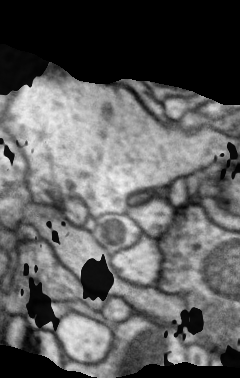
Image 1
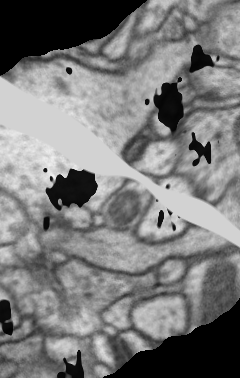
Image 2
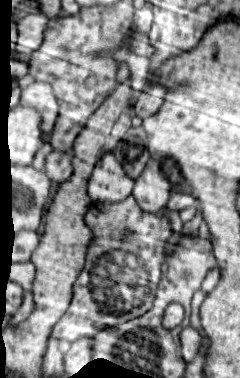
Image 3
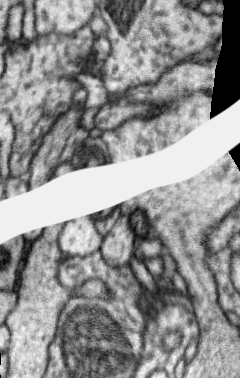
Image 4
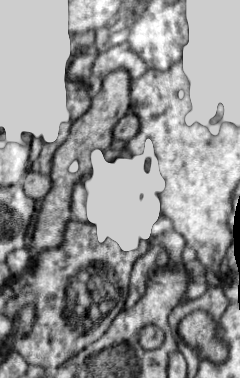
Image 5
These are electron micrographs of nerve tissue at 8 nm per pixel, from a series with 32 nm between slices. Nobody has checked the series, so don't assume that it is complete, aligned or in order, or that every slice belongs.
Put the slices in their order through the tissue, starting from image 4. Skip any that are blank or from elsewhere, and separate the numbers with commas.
4, 3, 2, 1, 5

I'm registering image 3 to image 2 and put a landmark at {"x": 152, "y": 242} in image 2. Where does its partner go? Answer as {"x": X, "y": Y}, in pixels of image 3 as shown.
{"x": 95, "y": 165}

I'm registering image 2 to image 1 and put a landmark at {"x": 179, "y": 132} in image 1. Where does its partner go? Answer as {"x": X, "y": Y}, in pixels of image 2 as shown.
{"x": 132, "y": 65}

